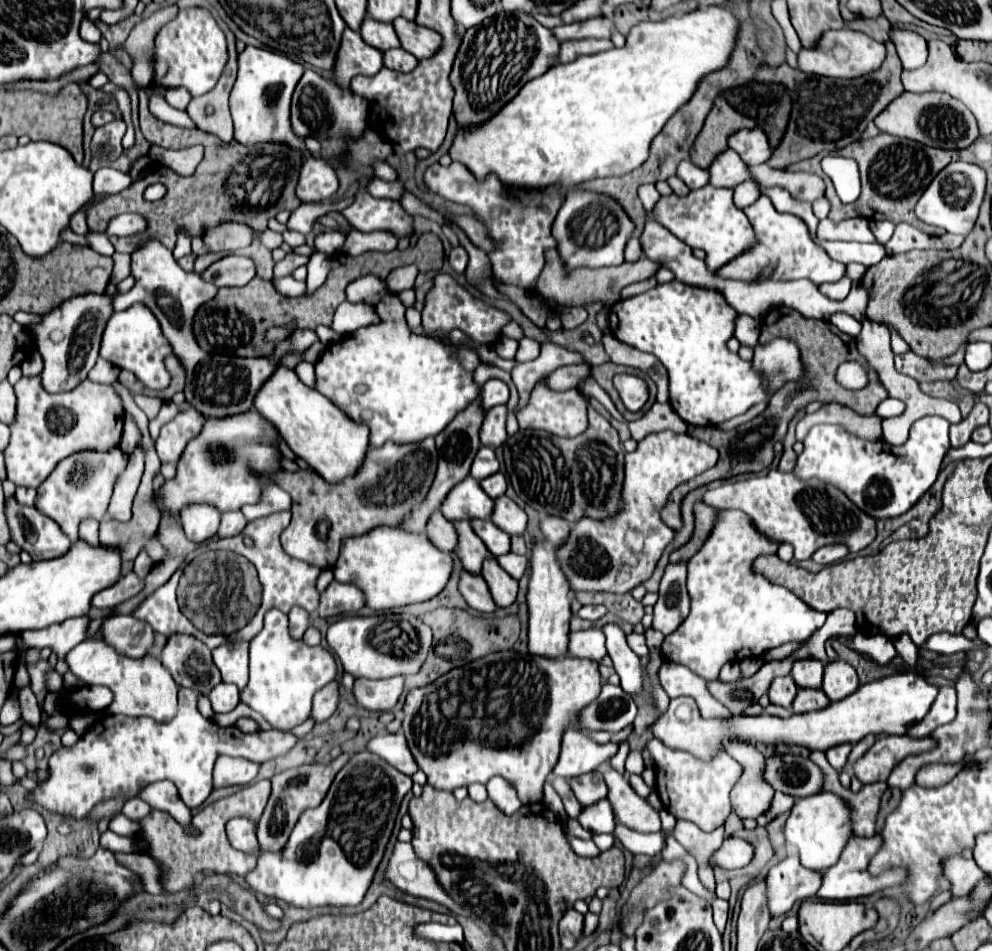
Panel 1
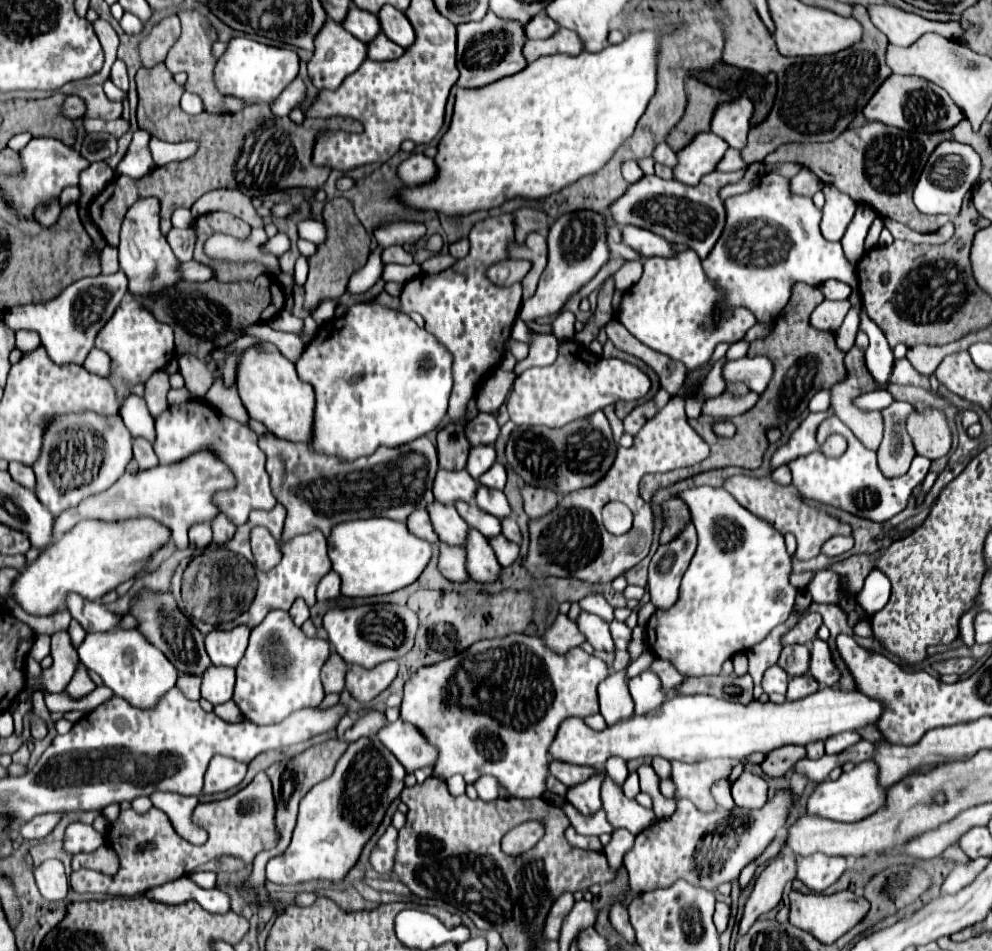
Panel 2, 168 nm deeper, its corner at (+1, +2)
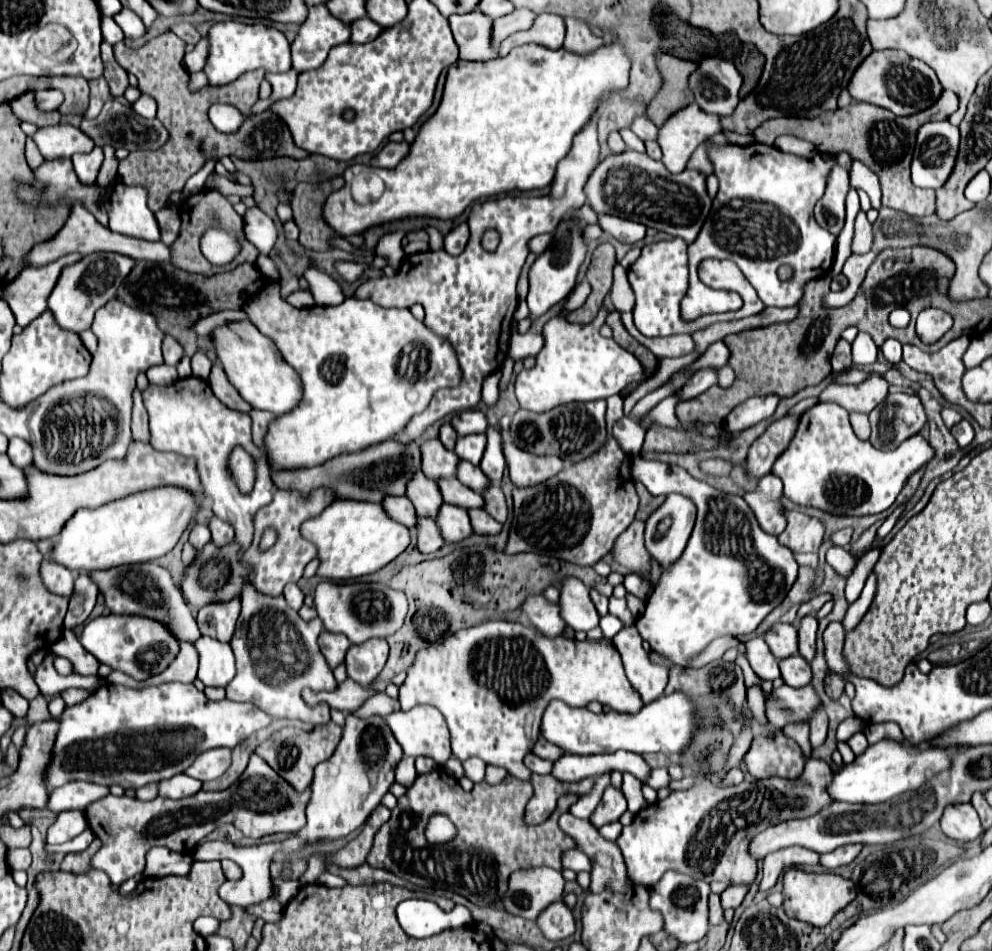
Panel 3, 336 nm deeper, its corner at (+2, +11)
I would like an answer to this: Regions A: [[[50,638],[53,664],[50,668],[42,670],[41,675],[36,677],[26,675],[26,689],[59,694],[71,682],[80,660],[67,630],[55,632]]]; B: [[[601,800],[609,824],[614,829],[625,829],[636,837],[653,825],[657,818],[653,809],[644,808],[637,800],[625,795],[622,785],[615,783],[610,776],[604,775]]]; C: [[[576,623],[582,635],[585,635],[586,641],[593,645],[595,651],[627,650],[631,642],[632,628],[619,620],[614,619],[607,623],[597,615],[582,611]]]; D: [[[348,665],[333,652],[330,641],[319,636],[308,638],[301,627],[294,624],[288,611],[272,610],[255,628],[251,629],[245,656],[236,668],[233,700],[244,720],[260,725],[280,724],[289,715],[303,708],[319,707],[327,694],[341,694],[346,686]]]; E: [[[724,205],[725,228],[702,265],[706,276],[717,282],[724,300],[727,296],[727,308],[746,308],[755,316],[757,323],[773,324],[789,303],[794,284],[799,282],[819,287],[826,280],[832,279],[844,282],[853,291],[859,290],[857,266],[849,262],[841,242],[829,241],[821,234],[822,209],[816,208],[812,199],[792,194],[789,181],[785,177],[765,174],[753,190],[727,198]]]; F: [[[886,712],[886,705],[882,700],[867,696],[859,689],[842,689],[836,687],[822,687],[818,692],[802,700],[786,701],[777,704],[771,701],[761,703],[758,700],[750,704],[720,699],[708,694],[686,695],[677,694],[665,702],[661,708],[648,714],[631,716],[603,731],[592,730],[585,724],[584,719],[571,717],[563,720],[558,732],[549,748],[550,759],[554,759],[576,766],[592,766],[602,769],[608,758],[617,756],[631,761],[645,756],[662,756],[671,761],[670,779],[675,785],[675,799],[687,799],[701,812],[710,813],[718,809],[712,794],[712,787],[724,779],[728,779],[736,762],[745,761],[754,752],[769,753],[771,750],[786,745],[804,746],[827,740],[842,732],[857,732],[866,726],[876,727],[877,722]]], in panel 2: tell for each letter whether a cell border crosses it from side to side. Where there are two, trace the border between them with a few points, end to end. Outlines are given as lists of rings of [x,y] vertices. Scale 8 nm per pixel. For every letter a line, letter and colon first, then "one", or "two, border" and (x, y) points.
A: one
B: one
C: two, border (610, 623), (609, 631), (613, 645), (616, 648)
D: two, border (332, 651), (324, 661), (319, 672), (320, 682), (325, 695)
E: one
F: two, border (671, 761), (695, 762), (720, 757), (731, 758), (735, 762)

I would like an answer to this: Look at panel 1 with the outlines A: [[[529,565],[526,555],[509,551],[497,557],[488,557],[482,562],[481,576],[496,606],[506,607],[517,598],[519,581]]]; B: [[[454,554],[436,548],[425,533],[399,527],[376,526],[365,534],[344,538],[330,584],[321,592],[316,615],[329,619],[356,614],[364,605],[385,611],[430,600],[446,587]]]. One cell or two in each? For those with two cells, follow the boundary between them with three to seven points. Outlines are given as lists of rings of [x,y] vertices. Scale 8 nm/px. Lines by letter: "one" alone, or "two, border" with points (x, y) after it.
A: two, border (496, 557), (495, 560), (518, 581)
B: two, border (335, 579), (352, 583), (361, 592), (365, 604)

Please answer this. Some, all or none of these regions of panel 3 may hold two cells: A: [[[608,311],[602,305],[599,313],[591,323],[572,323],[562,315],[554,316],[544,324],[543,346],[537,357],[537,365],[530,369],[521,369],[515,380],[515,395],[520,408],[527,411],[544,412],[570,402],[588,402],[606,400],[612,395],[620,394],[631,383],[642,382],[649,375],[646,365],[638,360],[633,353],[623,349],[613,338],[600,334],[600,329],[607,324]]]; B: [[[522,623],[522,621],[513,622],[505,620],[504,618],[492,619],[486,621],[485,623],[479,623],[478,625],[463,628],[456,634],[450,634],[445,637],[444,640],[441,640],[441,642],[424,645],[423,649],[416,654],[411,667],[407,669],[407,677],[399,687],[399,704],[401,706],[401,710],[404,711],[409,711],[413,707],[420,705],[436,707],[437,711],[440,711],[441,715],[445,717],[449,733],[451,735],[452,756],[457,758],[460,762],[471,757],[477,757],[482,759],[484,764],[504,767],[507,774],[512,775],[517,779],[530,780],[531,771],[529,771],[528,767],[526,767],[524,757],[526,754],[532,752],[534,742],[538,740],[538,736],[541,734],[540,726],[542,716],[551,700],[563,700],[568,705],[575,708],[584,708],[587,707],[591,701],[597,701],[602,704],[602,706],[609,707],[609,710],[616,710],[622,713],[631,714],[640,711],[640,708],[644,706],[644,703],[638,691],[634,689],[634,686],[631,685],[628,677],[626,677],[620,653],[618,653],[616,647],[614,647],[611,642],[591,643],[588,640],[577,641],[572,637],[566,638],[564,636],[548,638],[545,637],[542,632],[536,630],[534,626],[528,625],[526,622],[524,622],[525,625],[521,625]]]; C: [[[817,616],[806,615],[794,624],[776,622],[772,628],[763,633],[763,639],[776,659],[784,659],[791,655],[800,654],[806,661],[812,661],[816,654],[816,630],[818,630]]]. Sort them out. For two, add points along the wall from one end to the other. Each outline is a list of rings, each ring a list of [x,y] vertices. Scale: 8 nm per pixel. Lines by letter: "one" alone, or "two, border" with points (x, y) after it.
A: one
B: one
C: two, border (797, 625), (797, 651), (799, 653)

